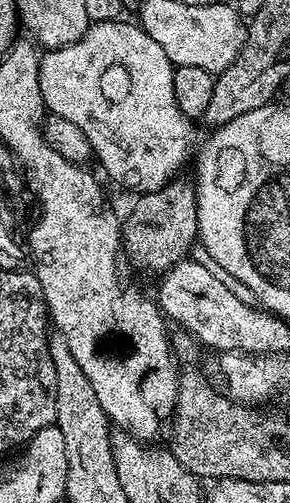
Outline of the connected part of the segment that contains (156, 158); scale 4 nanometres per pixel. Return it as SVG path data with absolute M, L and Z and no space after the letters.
M126 18L117 20L100 21L91 23L90 29L83 34L82 39L74 44L69 44L64 48L55 48L47 51L38 61L40 66L40 90L42 91L42 103L46 106L46 111L50 116L59 116L75 126L80 126L84 130L84 138L88 138L90 151L102 163L102 168L118 184L123 184L126 188L131 188L134 194L143 192L155 192L160 190L171 180L179 175L182 163L190 156L190 143L194 140L194 128L192 120L181 112L180 106L177 105L176 94L173 93L173 74L175 65L164 54L164 49L158 43L148 38L148 34L137 23L129 24Z

